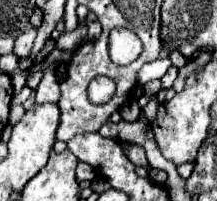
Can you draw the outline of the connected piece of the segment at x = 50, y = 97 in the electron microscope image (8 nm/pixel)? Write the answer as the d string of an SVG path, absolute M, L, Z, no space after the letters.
M55 66L47 68L43 72L43 80L39 82L35 94L37 94L37 102L57 102L59 100L59 84L57 84L57 78L55 78Z

